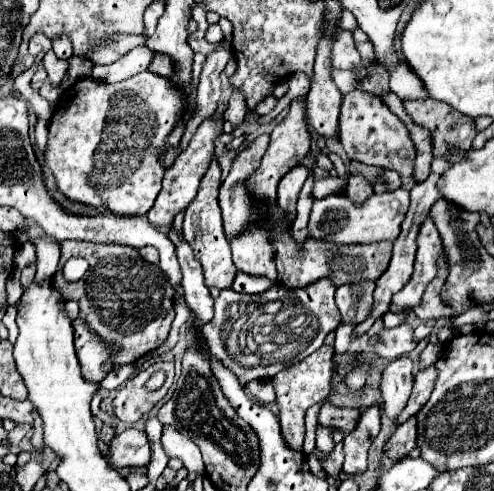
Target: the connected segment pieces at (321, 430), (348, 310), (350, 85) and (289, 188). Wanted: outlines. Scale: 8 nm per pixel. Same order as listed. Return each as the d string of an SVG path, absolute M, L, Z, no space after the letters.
M320 425L317 426L317 438L316 438L316 448L324 453L330 453L335 443L330 436L332 433L332 429L327 427L322 427Z
M358 281L340 285L336 289L336 305L342 313L344 323L360 323L368 317L372 311L374 287L374 281Z
M332 68L331 75L334 83L336 83L336 86L342 94L349 93L364 83L364 79L360 79L359 81L353 74L353 71L350 70Z
M298 165L296 169L290 169L280 179L280 185L278 185L278 205L288 213L290 221L294 221L294 217L296 217L296 199L298 199L298 193L300 193L308 173L310 173L310 169L306 165Z

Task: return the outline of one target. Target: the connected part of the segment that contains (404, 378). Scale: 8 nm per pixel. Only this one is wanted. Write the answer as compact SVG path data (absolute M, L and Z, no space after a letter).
M406 355L398 357L384 369L382 379L380 379L382 409L392 421L396 421L396 417L406 407L412 385L414 385L414 375L412 375L410 357Z

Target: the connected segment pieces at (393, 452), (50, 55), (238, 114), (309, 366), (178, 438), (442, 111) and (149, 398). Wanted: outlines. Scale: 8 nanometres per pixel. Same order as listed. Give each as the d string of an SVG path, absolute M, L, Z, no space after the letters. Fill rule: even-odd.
M416 415L412 419L408 419L404 425L400 425L396 429L396 433L388 439L388 443L384 445L384 451L390 459L402 459L402 455L406 457L414 447L416 447Z
M50 50L45 53L42 62L51 83L59 86L68 69L67 60L57 58L54 52Z
M234 89L232 91L232 97L230 97L230 101L228 101L228 107L226 107L226 111L224 111L224 117L228 117L228 119L236 119L234 121L234 125L236 123L240 123L242 121L242 117L248 113L248 109L246 109L246 105L244 105L244 95L240 93L240 89Z
M328 333L324 345L312 355L304 357L304 361L280 371L272 385L276 389L276 403L280 407L280 427L282 437L292 449L302 449L304 441L304 413L314 403L320 403L330 393L330 377L332 377L332 357L334 357L334 333Z
M168 425L164 427L164 433L162 433L162 449L168 457L182 459L182 463L188 471L204 473L202 455L200 455L200 449L196 447L196 443L190 437L178 433L176 429L172 429Z
M404 101L408 115L434 135L434 155L444 155L450 145L458 149L470 149L476 137L472 117L464 117L460 111L444 101Z
M156 361L156 363L148 365L138 375L134 375L126 385L122 385L122 389L116 393L116 397L114 397L114 413L116 417L120 421L126 421L126 423L138 421L142 415L146 415L166 395L172 381L174 381L174 363ZM156 371L164 371L166 381L164 381L164 385L160 389L148 391L146 381Z

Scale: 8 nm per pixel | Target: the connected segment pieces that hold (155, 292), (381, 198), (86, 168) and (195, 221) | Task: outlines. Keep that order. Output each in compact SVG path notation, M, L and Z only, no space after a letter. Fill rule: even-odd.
M62 241L60 247L62 255L58 271L52 277L52 285L64 299L78 301L80 319L96 331L104 345L116 349L110 351L112 363L134 363L146 353L154 351L160 343L164 343L174 321L174 291L158 265L146 263L138 255L138 249L126 245L92 245L86 241ZM72 257L82 257L90 265L84 277L76 283L68 283L62 277L62 267Z
M396 189L392 193L372 195L362 203L362 207L356 207L348 197L344 195L328 195L324 199L314 201L310 221L308 221L308 233L314 239L324 239L332 243L374 243L374 241L394 241L400 233L400 225L408 213L410 207L410 191Z
M142 71L120 83L102 83L92 77L78 79L58 99L48 127L46 163L56 177L56 185L66 197L86 205L106 207L116 215L148 213L160 193L160 181L166 171L158 159L158 147L172 133L172 125L180 121L184 105L188 105L188 97L172 81L150 71Z
M212 157L210 167L200 181L200 189L198 189L194 201L186 207L182 235L190 243L190 247L194 251L194 257L200 261L200 265L204 269L206 285L226 289L234 281L236 265L232 263L230 243L226 241L224 229L222 229L222 217L220 217L220 207L218 207L218 187L220 187L220 163L218 163L218 157Z

